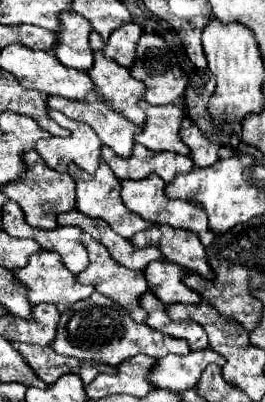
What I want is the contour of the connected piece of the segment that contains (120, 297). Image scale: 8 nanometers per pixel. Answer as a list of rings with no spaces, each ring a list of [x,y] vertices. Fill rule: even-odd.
[[[83,234],[83,246],[85,246],[85,250],[89,250],[89,266],[81,274],[77,274],[77,282],[93,286],[103,296],[109,296],[111,300],[121,304],[135,322],[145,322],[147,316],[143,314],[143,310],[139,310],[139,294],[147,292],[147,282],[145,282],[143,274],[135,272],[135,270],[127,270],[125,266],[119,266],[119,262],[115,262],[107,254],[107,250],[103,250],[103,246],[99,246],[99,242],[89,238],[89,234]]]

